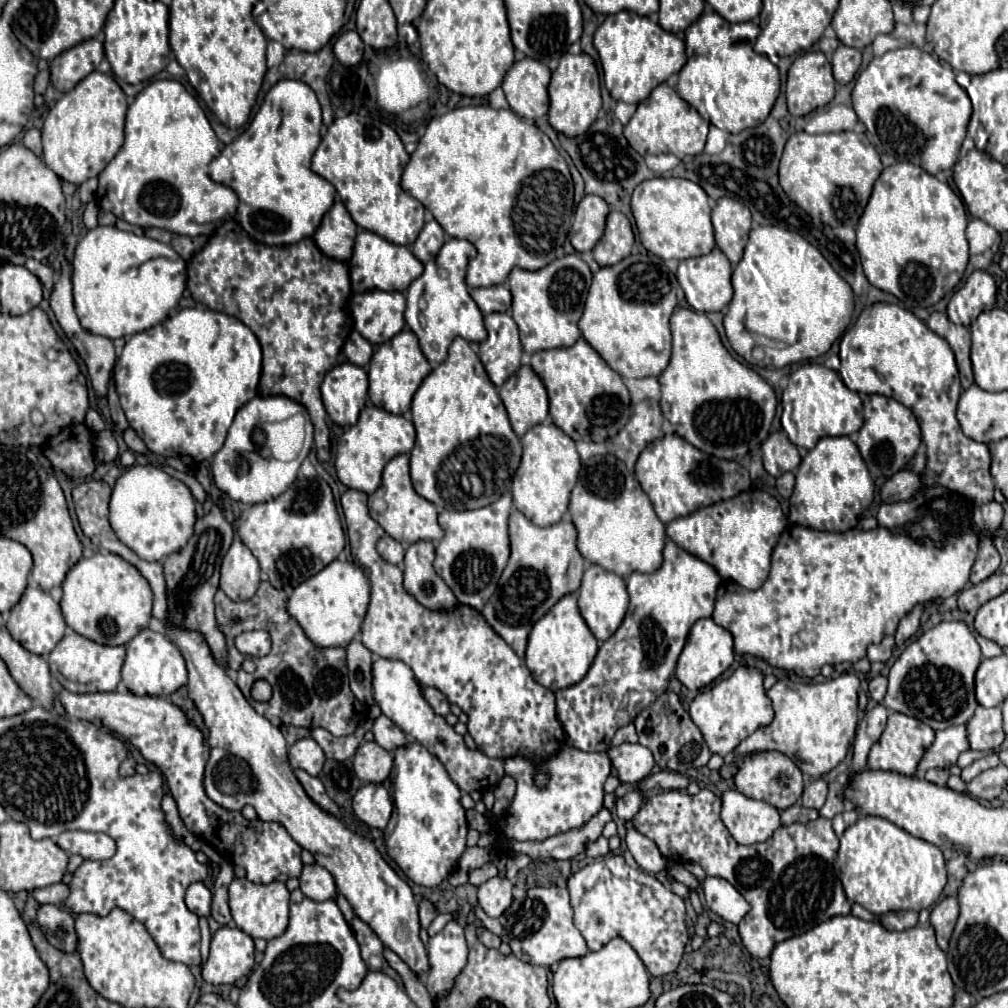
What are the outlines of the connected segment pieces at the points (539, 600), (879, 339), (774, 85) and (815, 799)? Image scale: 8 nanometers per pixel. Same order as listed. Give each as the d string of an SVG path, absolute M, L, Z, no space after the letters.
M513 509L509 517L511 559L499 579L495 595L485 603L481 615L493 627L497 635L523 659L527 637L533 625L551 611L551 607L569 593L575 593L581 585L585 559L577 551L577 529L565 519L549 527L533 525L521 511Z
M875 303L865 307L855 325L843 335L839 357L839 375L851 391L891 397L915 413L927 445L927 469L921 475L921 493L937 483L979 505L993 501L989 449L985 443L963 435L955 417L961 385L955 355L943 337L935 335L921 319L899 305Z
M715 11L703 13L685 31L687 63L679 71L677 91L703 119L729 133L739 133L763 123L779 95L779 69L751 47L757 35L759 27L755 23L729 23Z
M817 779L813 783L809 783L803 791L803 807L813 807L813 809L821 809L827 797L827 783L825 779Z

